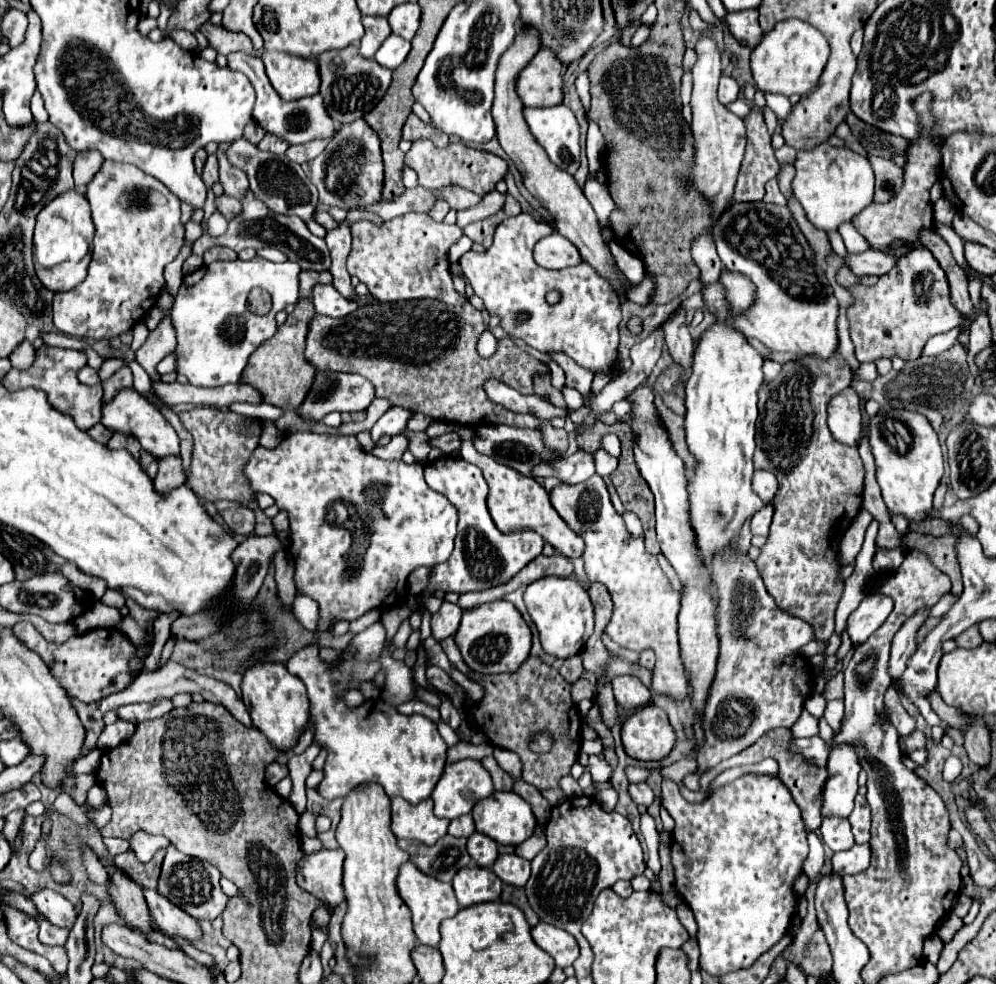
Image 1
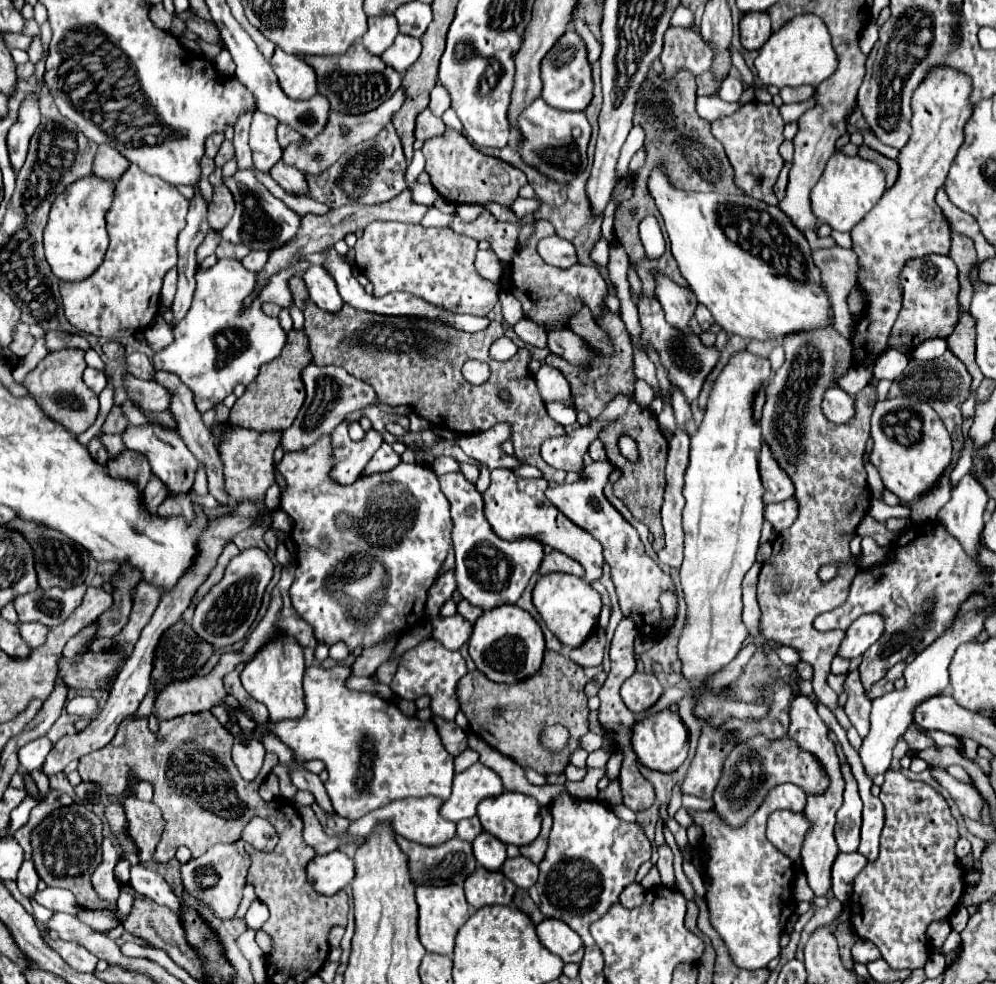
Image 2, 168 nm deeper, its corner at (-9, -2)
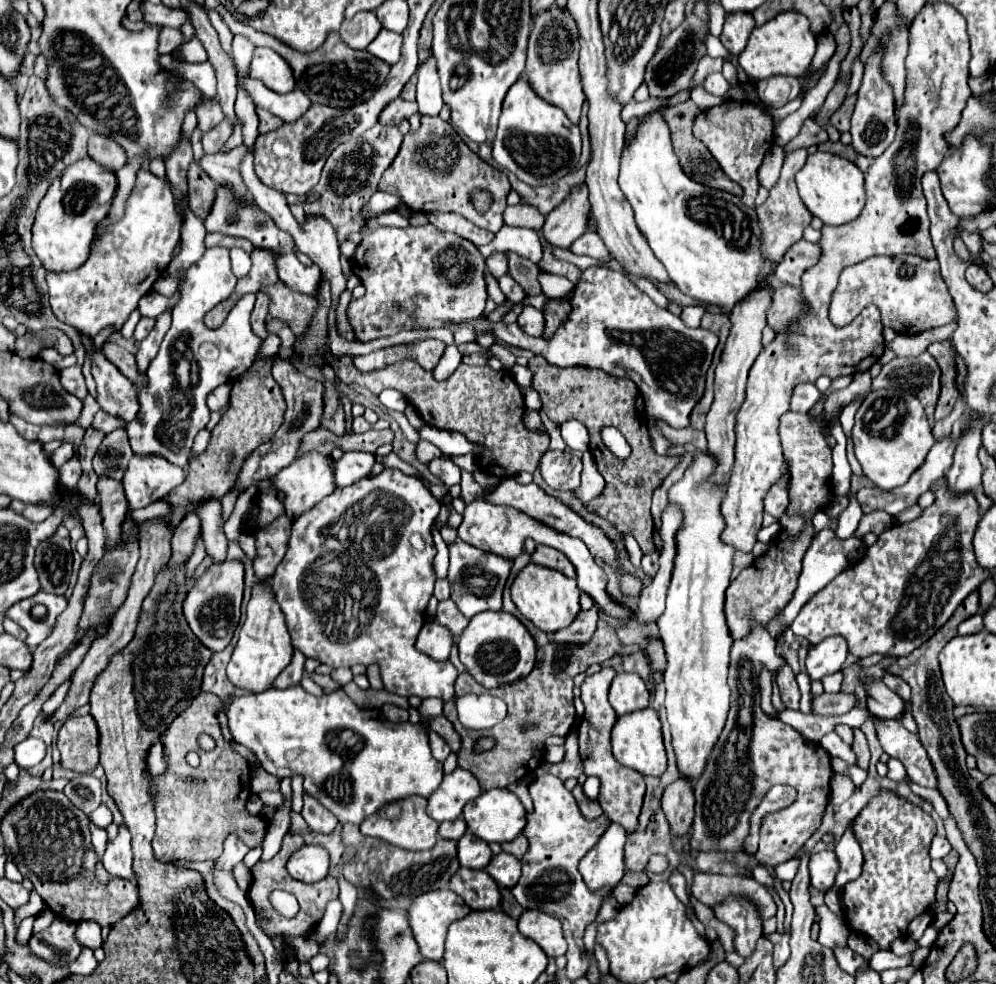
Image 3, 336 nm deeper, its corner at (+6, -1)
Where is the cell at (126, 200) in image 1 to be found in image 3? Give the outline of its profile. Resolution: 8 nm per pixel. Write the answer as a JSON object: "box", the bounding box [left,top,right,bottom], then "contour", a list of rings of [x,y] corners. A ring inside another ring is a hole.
{"box":[46,170,182,336],"contour":[[[140,170],[136,188],[126,202],[124,218],[104,230],[84,266],[64,274],[46,274],[56,318],[88,336],[96,336],[110,324],[122,328],[130,312],[138,306],[138,300],[152,290],[170,264],[172,252],[180,242],[180,228],[182,218],[178,216],[168,182],[148,170]]]}

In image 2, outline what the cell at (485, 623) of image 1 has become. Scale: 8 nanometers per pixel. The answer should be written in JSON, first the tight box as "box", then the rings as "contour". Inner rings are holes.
{"box":[469,605,545,683],"contour":[[[503,605],[503,607],[495,607],[495,611],[485,611],[475,621],[473,633],[469,639],[469,655],[475,661],[477,669],[497,683],[515,683],[539,671],[541,661],[543,661],[543,651],[545,651],[545,639],[543,639],[543,631],[539,623],[519,605]]]}

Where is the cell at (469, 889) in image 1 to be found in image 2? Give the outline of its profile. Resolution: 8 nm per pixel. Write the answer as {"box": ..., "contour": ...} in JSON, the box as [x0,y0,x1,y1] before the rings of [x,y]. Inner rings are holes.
{"box":[465,867,515,909],"contour":[[[477,867],[465,879],[465,897],[475,909],[485,905],[509,905],[515,885],[501,873]]]}

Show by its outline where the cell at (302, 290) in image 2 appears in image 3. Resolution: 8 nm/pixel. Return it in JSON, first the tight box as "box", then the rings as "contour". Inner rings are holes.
{"box":[250,292,268,338],"contour":[[[258,292],[258,300],[256,300],[256,306],[252,310],[252,318],[250,318],[250,324],[252,324],[252,330],[260,336],[260,338],[266,338],[268,334],[266,332],[260,332],[264,330],[264,324],[266,324],[266,314],[268,314],[268,296]]]}

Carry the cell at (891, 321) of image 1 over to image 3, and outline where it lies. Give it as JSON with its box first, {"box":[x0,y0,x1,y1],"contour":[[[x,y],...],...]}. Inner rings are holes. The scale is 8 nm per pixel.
{"box":[829,256,958,336],"contour":[[[874,256],[844,268],[832,295],[829,319],[835,326],[843,327],[868,304],[878,306],[883,326],[892,326],[898,334],[906,336],[950,324],[958,318],[938,262],[920,256]],[[840,286],[846,290],[840,290]]]}

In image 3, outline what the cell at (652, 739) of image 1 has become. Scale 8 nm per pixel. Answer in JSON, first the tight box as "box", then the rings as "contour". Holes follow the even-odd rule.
{"box":[612,708,666,776],"contour":[[[644,708],[626,716],[620,716],[612,728],[612,754],[614,758],[640,774],[660,776],[666,770],[666,750],[662,740],[662,724],[654,708]]]}

